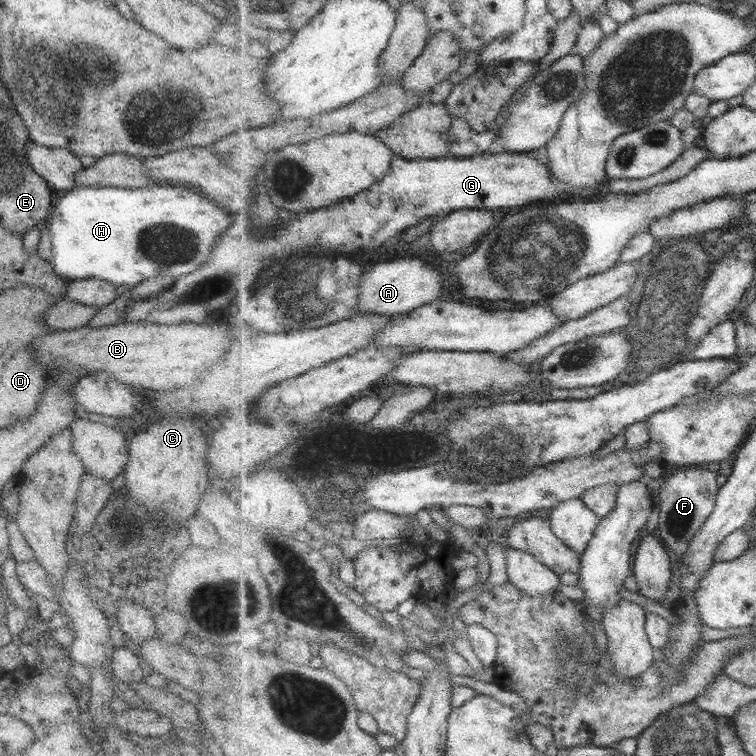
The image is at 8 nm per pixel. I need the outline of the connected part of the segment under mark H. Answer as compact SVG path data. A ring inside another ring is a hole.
M165 184L165 186L151 186L151 188L125 188L125 187L101 187L101 188L85 188L77 187L69 189L63 196L57 199L55 206L52 206L50 211L51 219L49 219L49 232L51 237L51 256L48 262L53 268L55 274L61 278L68 278L69 280L86 279L86 278L100 278L114 284L119 290L128 287L133 288L134 284L153 278L154 276L183 276L189 272L197 270L203 264L209 255L212 253L215 240L219 240L219 234L224 234L235 220L231 220L233 216L229 216L225 210L218 204L213 204L209 200L205 200L205 196L199 196L195 192L191 192L189 188L185 190L185 186L173 186L173 184Z

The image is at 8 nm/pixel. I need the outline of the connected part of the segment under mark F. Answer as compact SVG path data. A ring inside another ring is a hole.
M681 470L668 477L662 477L663 484L659 488L660 512L656 533L675 554L679 556L679 568L684 565L682 558L689 548L692 538L699 532L700 526L708 520L716 505L720 492L717 474L711 470Z

